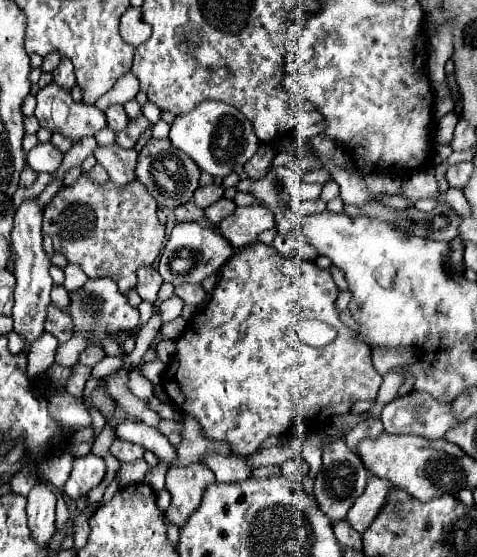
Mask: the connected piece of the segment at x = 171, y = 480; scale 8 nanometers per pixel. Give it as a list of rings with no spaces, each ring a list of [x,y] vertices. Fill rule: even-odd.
[[[192,465],[186,469],[172,467],[166,473],[166,489],[172,495],[166,517],[178,529],[188,521],[188,515],[200,507],[204,487],[214,483],[214,473],[206,465]]]

